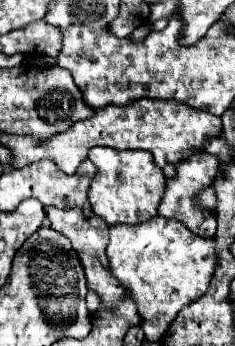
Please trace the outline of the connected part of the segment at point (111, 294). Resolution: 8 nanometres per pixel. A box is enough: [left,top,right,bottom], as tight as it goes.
[45,208,125,308]

